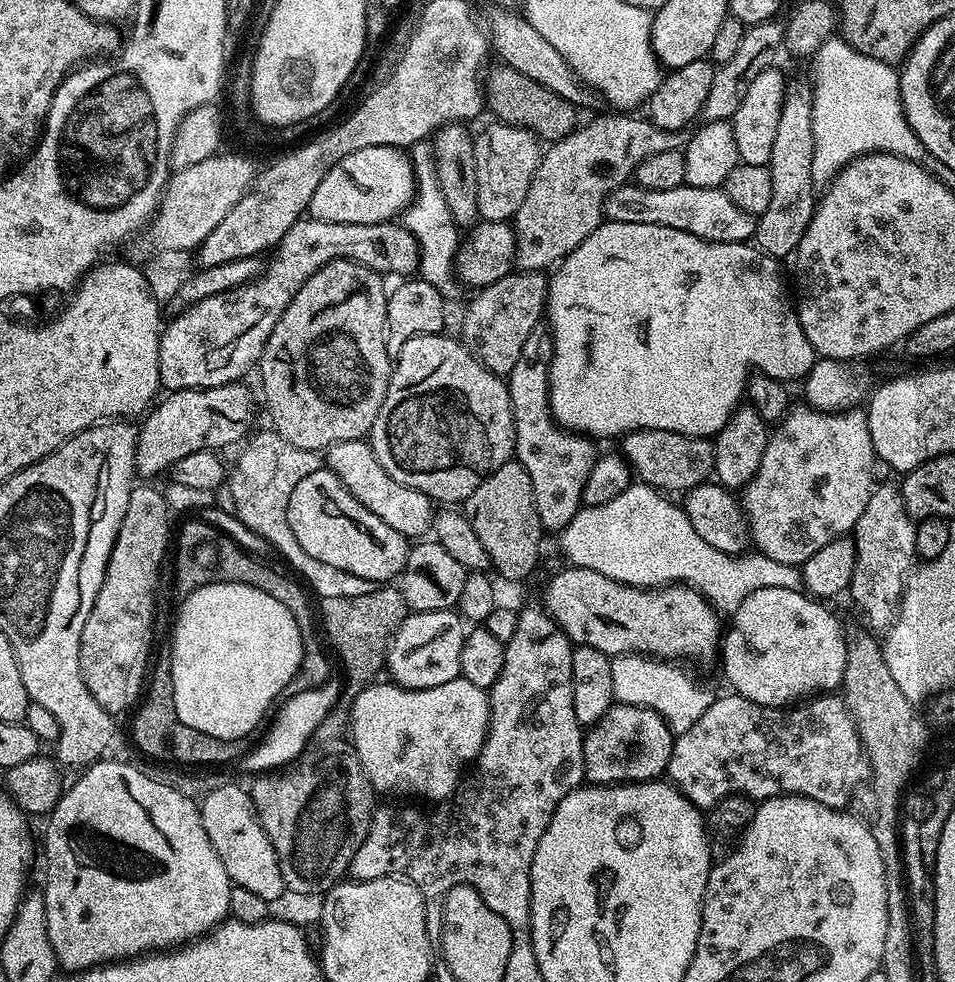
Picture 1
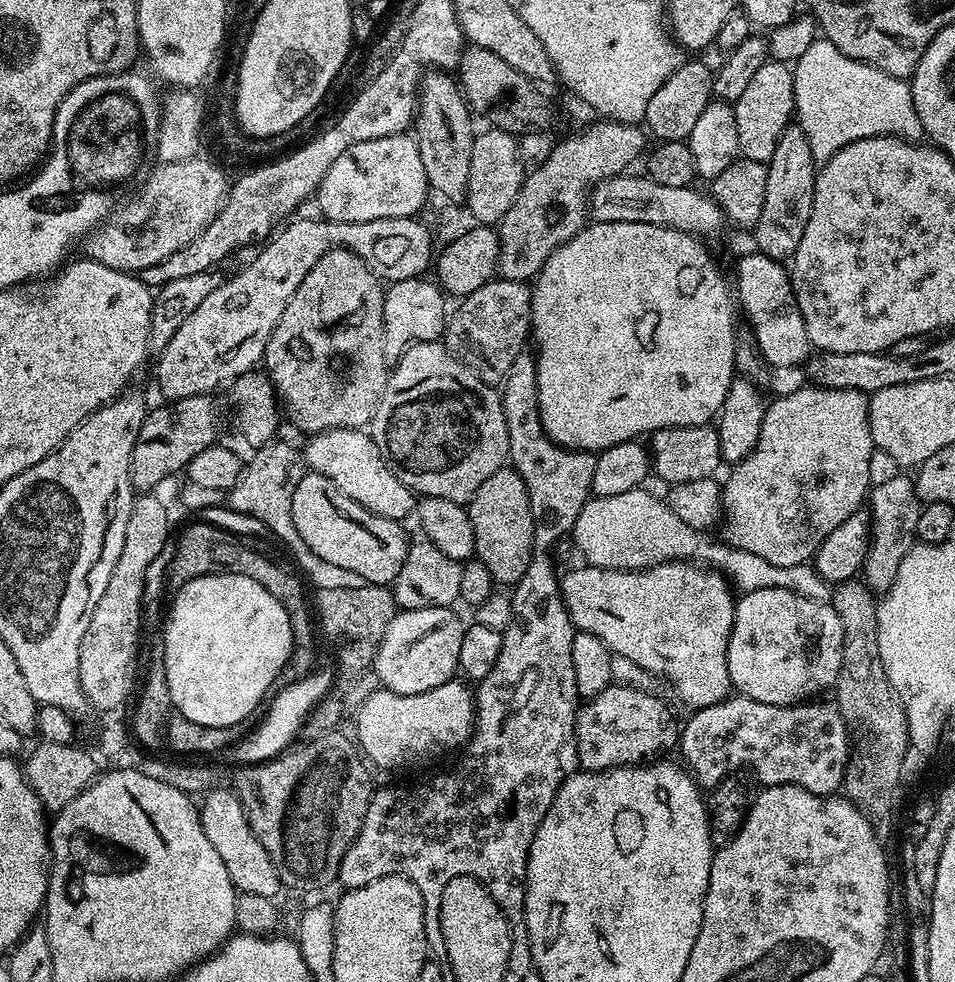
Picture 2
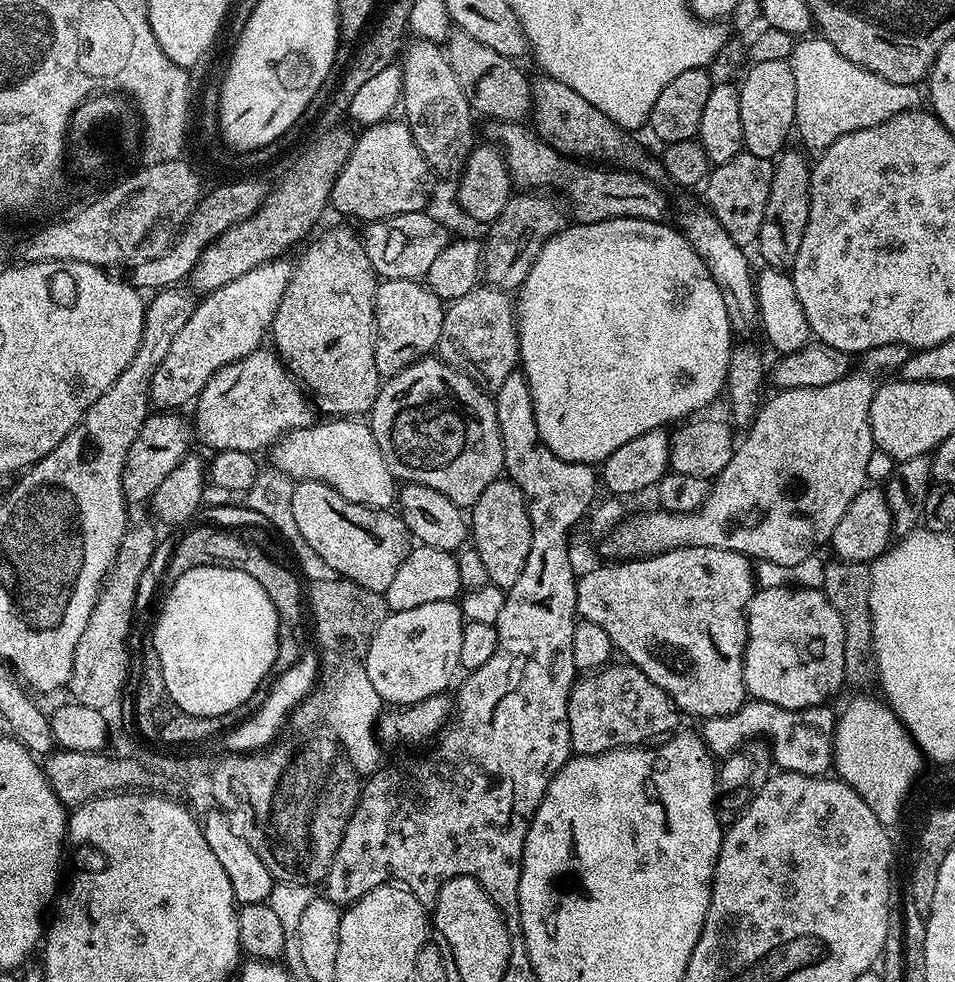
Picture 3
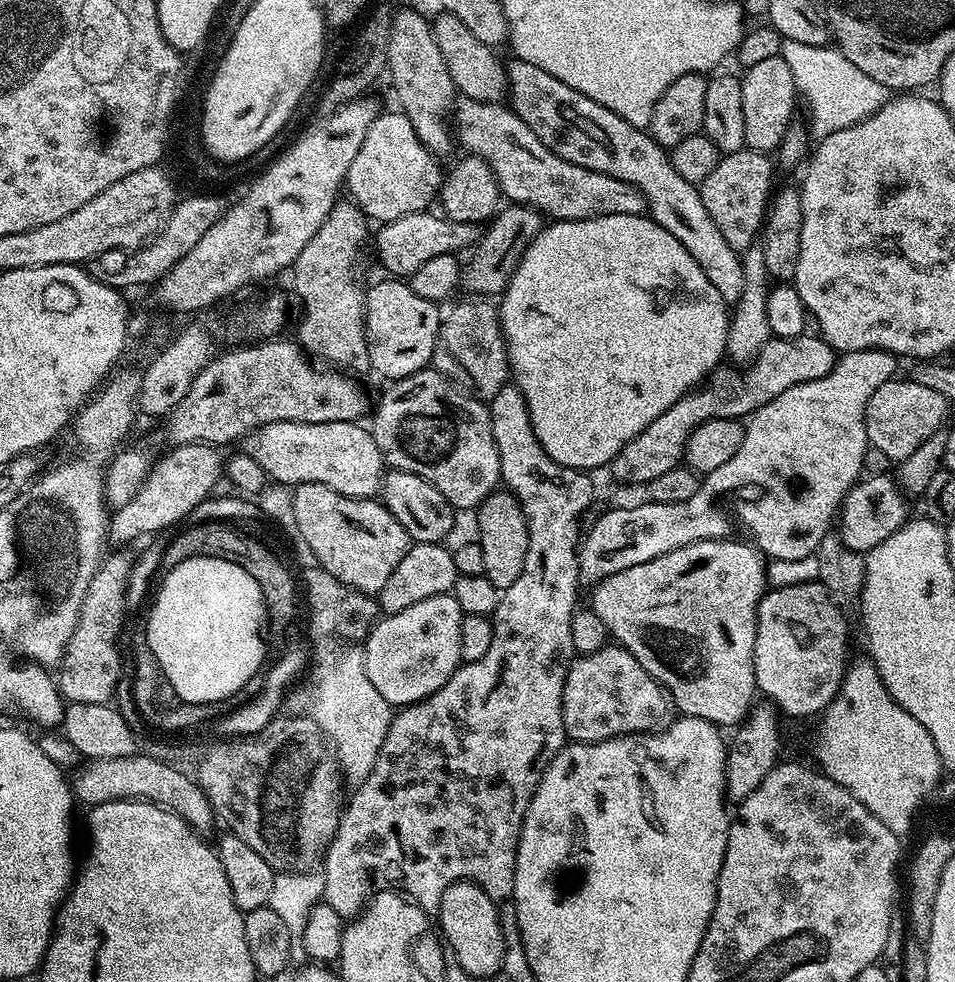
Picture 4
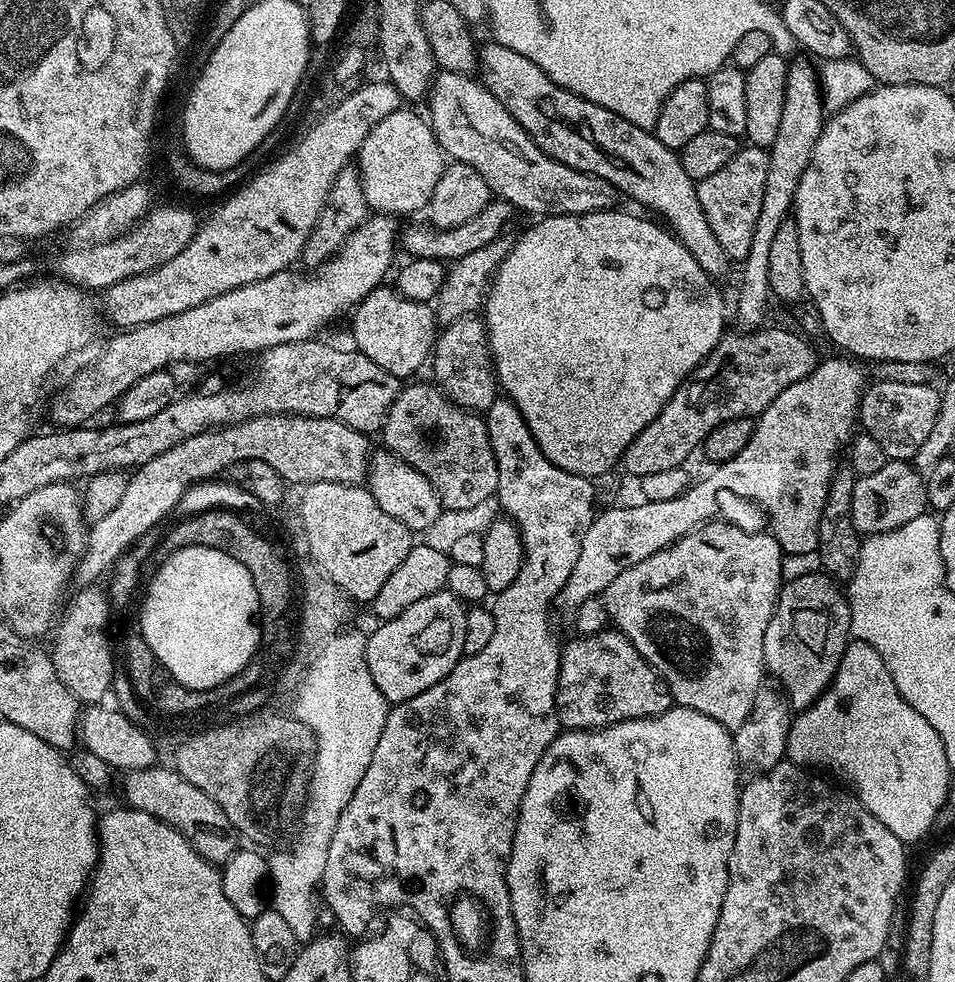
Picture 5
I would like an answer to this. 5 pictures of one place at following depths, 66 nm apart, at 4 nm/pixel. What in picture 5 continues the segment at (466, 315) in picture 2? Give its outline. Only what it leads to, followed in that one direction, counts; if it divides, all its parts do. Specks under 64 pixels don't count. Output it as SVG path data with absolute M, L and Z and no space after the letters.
M479 315L458 318L458 322L447 325L437 335L434 355L430 360L431 368L434 375L440 376L438 384L445 396L460 408L482 414L498 398L498 381L488 347L488 330Z

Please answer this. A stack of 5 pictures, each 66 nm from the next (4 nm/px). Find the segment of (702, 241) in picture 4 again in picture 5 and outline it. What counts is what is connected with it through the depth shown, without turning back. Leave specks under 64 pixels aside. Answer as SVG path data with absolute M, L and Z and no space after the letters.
M487 42L488 44L479 45L478 48L478 79L484 85L486 90L490 90L490 94L494 94L498 98L498 102L502 102L502 106L506 106L506 110L510 110L510 118L514 118L514 122L518 122L518 126L522 126L522 130L526 130L526 134L530 134L530 138L537 144L542 151L552 160L562 162L566 166L570 166L579 172L589 172L598 178L606 178L606 182L610 182L616 188L617 193L629 196L632 200L637 200L644 208L649 208L671 231L677 240L683 242L686 250L690 250L690 254L694 254L694 262L698 262L698 266L702 266L702 270L706 270L706 274L713 278L721 278L728 272L730 261L726 250L722 250L722 246L718 243L718 238L714 238L714 230L710 230L710 222L706 222L706 214L702 214L702 206L698 202L698 194L696 193L697 181L690 178L690 174L686 174L686 170L680 161L680 153L677 149L670 146L662 146L662 142L658 142L655 131L643 128L642 126L634 126L630 122L626 122L626 118L622 118L618 114L614 114L614 110L606 110L602 106L598 106L594 102L590 102L586 98L582 98L578 94L574 94L570 90L566 90L562 86L558 86L553 82L546 73L538 70L538 66L534 66L534 62L530 62L530 58L522 58L522 54L517 54L514 50L510 50L510 46L502 46L495 42Z

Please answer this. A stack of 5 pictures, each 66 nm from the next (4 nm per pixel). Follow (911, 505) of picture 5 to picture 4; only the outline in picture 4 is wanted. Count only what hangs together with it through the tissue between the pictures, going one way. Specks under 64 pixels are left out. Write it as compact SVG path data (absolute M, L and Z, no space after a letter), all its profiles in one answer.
M869 475L857 482L844 495L844 502L838 513L838 535L846 546L850 546L850 550L866 554L874 550L874 546L886 542L890 534L894 534L908 523L910 519L908 501L909 497L891 475Z

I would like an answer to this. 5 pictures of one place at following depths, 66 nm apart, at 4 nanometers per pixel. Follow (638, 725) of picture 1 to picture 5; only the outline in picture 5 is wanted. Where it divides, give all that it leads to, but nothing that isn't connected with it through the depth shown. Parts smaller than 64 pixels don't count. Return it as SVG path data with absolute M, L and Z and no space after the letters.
M605 630L591 636L577 635L575 639L561 647L560 677L556 683L556 717L565 729L605 728L623 720L657 716L673 707L674 701L666 682L652 669L650 662L634 650L628 636L623 636L618 630Z

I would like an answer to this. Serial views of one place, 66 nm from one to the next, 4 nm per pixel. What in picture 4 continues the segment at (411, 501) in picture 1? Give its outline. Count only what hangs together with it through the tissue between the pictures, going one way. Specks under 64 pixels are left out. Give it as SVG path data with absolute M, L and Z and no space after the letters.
M347 420L346 422L270 422L266 426L257 428L244 437L242 450L250 458L258 462L269 481L277 484L295 486L298 484L325 484L338 494L356 496L359 500L375 497L384 483L386 465L384 455L378 450L371 431L363 428L363 423Z

